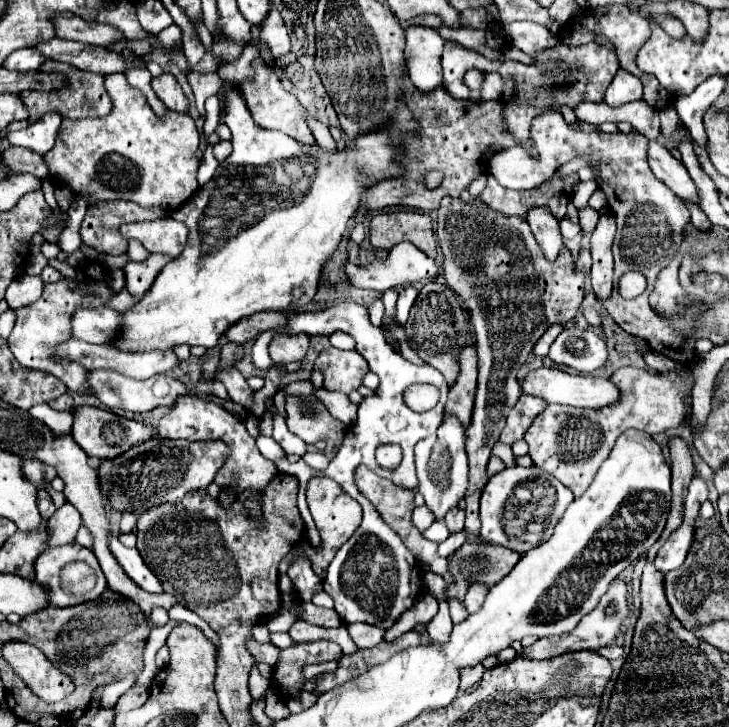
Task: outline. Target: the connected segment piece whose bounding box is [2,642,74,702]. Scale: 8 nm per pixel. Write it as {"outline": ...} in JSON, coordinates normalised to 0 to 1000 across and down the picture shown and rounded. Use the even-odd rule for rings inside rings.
{"outline":[[[5,883],[3,902],[36,944],[63,966],[82,966],[102,949],[99,935],[38,883]]]}

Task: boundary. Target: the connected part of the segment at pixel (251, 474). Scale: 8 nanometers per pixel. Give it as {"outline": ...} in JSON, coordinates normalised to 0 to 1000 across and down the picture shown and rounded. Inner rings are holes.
{"outline":[[[247,545],[241,550],[241,556],[219,575],[217,580],[217,597],[219,602],[252,602],[252,605],[261,605],[261,608],[272,608],[272,605],[305,605],[310,613],[313,613],[313,630],[307,635],[307,641],[299,646],[294,663],[307,674],[318,671],[318,663],[326,666],[324,671],[324,682],[329,685],[335,677],[346,674],[332,696],[337,702],[337,710],[340,715],[348,718],[351,726],[359,729],[362,718],[359,718],[359,693],[357,693],[357,685],[359,685],[359,677],[362,677],[362,669],[368,669],[368,663],[379,655],[379,641],[373,641],[370,633],[365,633],[354,613],[351,613],[351,605],[340,597],[337,591],[337,583],[335,578],[318,572],[313,564],[307,564],[305,558],[296,558],[291,553],[280,553],[274,547],[266,547],[266,545]]]}

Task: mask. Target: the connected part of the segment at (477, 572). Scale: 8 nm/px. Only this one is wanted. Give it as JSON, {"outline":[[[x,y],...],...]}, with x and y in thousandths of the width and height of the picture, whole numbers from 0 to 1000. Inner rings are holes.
{"outline":[[[639,746],[634,748],[623,762],[615,765],[615,781],[617,790],[623,795],[620,806],[615,806],[615,801],[609,795],[604,795],[595,787],[584,787],[582,792],[582,806],[584,814],[590,820],[595,820],[598,825],[617,825],[626,823],[634,834],[636,834],[636,820],[642,814],[645,798],[642,795],[653,795],[658,798],[658,803],[664,803],[667,809],[675,809],[678,803],[683,803],[694,790],[700,790],[700,784],[708,779],[708,773],[716,768],[716,762],[708,762],[702,757],[694,757],[691,751],[680,751],[680,748],[664,748],[664,746]]]}

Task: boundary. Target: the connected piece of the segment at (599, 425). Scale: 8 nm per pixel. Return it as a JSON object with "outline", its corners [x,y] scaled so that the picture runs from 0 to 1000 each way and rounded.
{"outline":[[[867,503],[845,509],[837,523],[850,536],[850,547],[842,553],[842,558],[829,558],[820,567],[801,567],[798,561],[754,556],[733,575],[730,586],[719,597],[719,605],[727,613],[724,624],[730,627],[733,638],[774,663],[774,669],[787,677],[787,685],[796,685],[809,669],[815,652],[834,630],[845,602],[856,591],[872,589],[889,597],[905,597],[927,589],[941,572],[941,558],[947,556],[952,528],[947,514],[892,514]]]}

